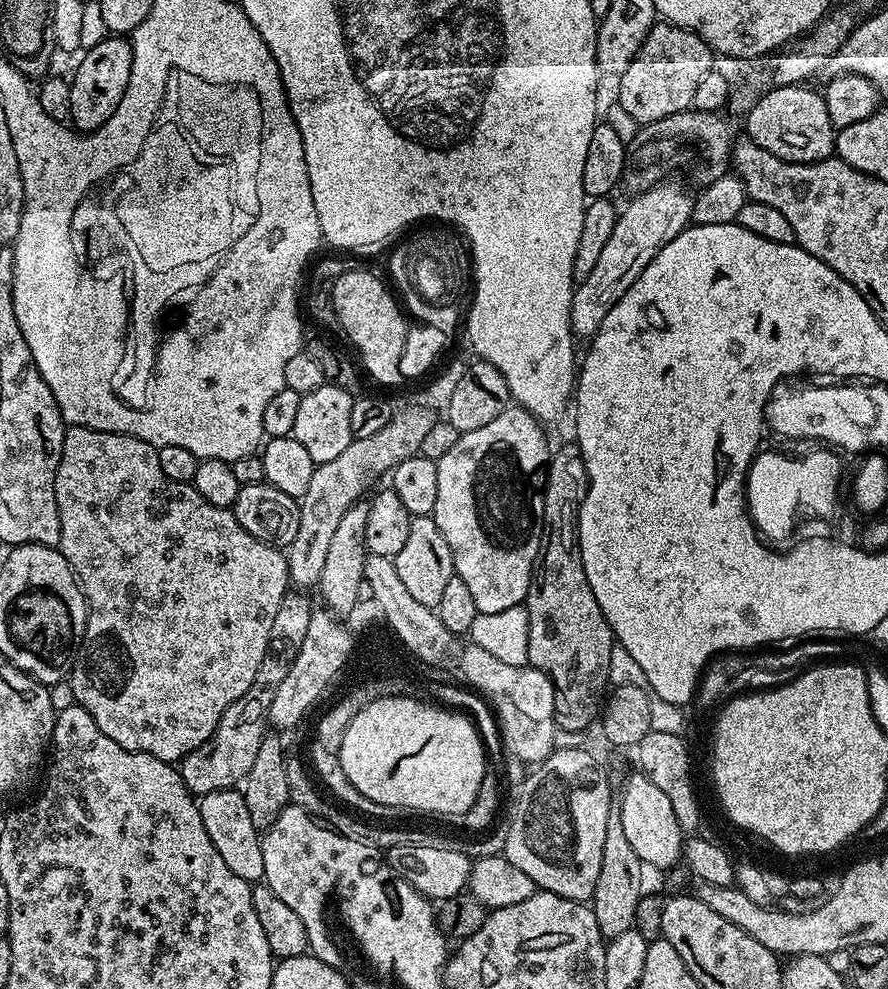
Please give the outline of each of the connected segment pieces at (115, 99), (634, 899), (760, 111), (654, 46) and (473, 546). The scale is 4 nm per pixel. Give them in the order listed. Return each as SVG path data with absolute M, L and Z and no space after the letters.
M120 34L109 35L83 53L76 73L70 76L70 120L81 133L95 132L118 110L122 94L130 82L134 44Z
M613 810L606 822L606 843L602 845L602 870L598 874L598 882L594 886L594 894L590 901L592 913L598 918L600 932L606 938L625 934L634 928L636 911L642 895L640 879L646 873L638 854L634 854L634 846L630 846L625 831L622 830L622 818L619 811Z
M787 84L781 88L770 88L761 96L759 102L746 114L748 120L747 139L752 140L762 150L770 150L783 160L789 160L795 164L813 164L819 160L827 160L833 155L836 147L837 128L830 122L830 110L826 110L826 102L819 91L816 92L812 86L801 86L798 84Z
M657 22L646 34L634 62L626 66L626 70L618 77L620 84L620 96L618 103L634 118L640 126L653 124L662 118L670 118L670 114L687 112L692 108L694 94L698 90L698 82L706 78L706 74L714 71L714 51L697 33L690 29L679 28L677 24Z
M510 406L502 414L498 414L498 418L494 418L494 422L480 427L479 430L470 430L463 433L458 438L458 442L454 442L454 447L440 460L436 461L438 502L434 502L431 517L436 521L438 530L442 530L442 538L446 538L446 546L450 546L452 571L462 578L462 582L466 582L466 586L474 598L476 611L479 614L498 614L498 610L510 610L510 606L524 604L528 599L528 587L532 581L532 570L536 566L536 555L540 549L540 527L544 525L544 482L550 459L548 440L544 437L544 432L540 428L543 428L541 421L537 420L524 408Z

